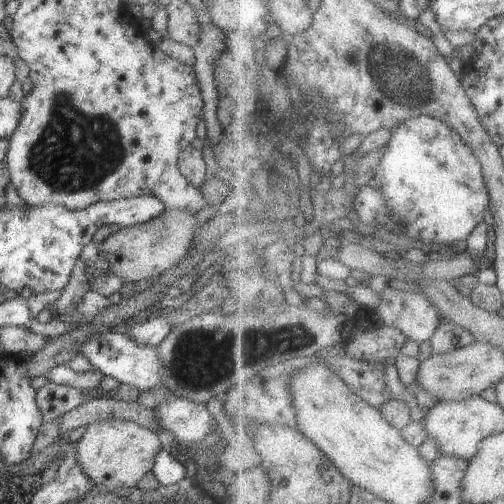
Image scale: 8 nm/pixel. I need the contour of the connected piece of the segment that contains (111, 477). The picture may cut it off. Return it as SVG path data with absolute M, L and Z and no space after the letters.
M109 419L88 426L76 442L76 460L100 492L116 493L121 488L134 488L140 478L152 470L161 449L158 431L132 421Z

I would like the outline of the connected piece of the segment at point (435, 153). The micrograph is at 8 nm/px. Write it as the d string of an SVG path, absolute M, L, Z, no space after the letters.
M422 115L407 120L394 131L382 166L376 172L376 179L382 182L388 206L398 218L404 233L420 241L433 242L434 247L438 248L468 240L486 220L486 212L491 210L492 196L484 174L484 165L458 130L444 120Z

